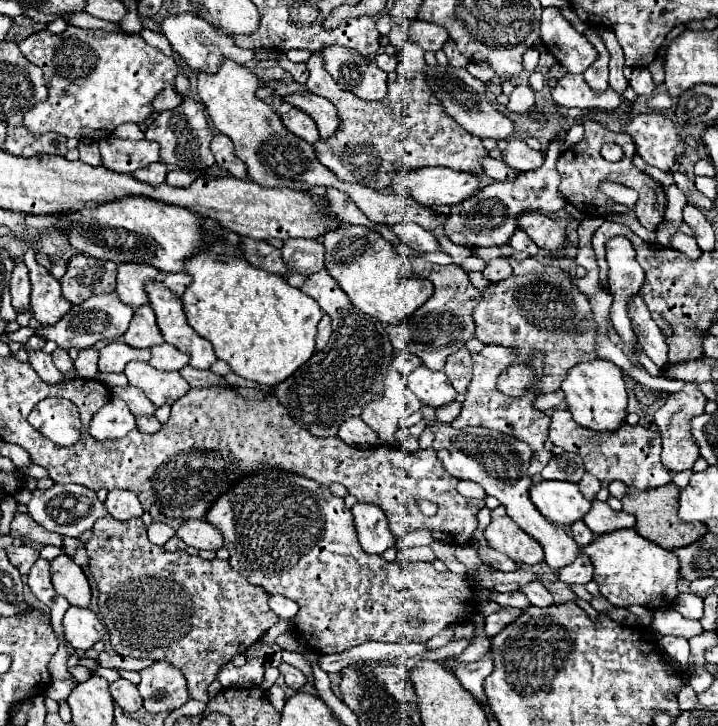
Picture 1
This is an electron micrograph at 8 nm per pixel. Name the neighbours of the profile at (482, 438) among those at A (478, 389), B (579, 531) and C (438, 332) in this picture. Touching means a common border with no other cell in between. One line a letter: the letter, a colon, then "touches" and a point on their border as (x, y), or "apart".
A: touches (504, 434)
B: touches (574, 539)
C: apart

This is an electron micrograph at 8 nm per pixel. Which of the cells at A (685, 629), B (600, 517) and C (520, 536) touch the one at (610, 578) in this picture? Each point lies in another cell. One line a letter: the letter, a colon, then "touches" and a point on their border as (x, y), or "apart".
A: touches (663, 608)
B: touches (614, 531)
C: apart

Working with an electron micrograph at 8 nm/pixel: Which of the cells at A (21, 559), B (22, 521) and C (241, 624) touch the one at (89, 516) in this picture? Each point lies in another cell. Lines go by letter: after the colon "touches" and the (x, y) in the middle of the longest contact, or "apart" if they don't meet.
A: apart
B: touches (44, 526)
C: touches (97, 520)

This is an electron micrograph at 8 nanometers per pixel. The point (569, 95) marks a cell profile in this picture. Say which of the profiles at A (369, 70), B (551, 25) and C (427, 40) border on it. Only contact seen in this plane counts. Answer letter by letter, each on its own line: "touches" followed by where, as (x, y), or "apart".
A: apart
B: touches (574, 73)
C: apart

